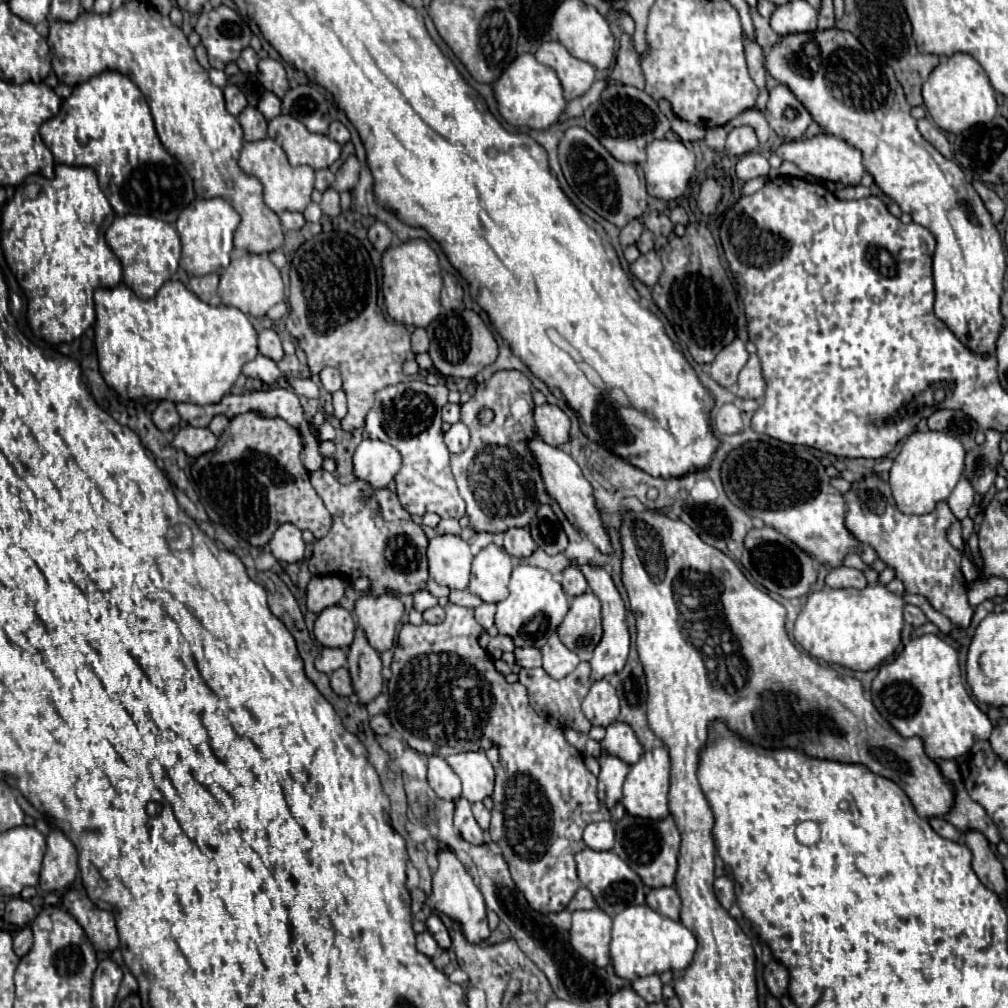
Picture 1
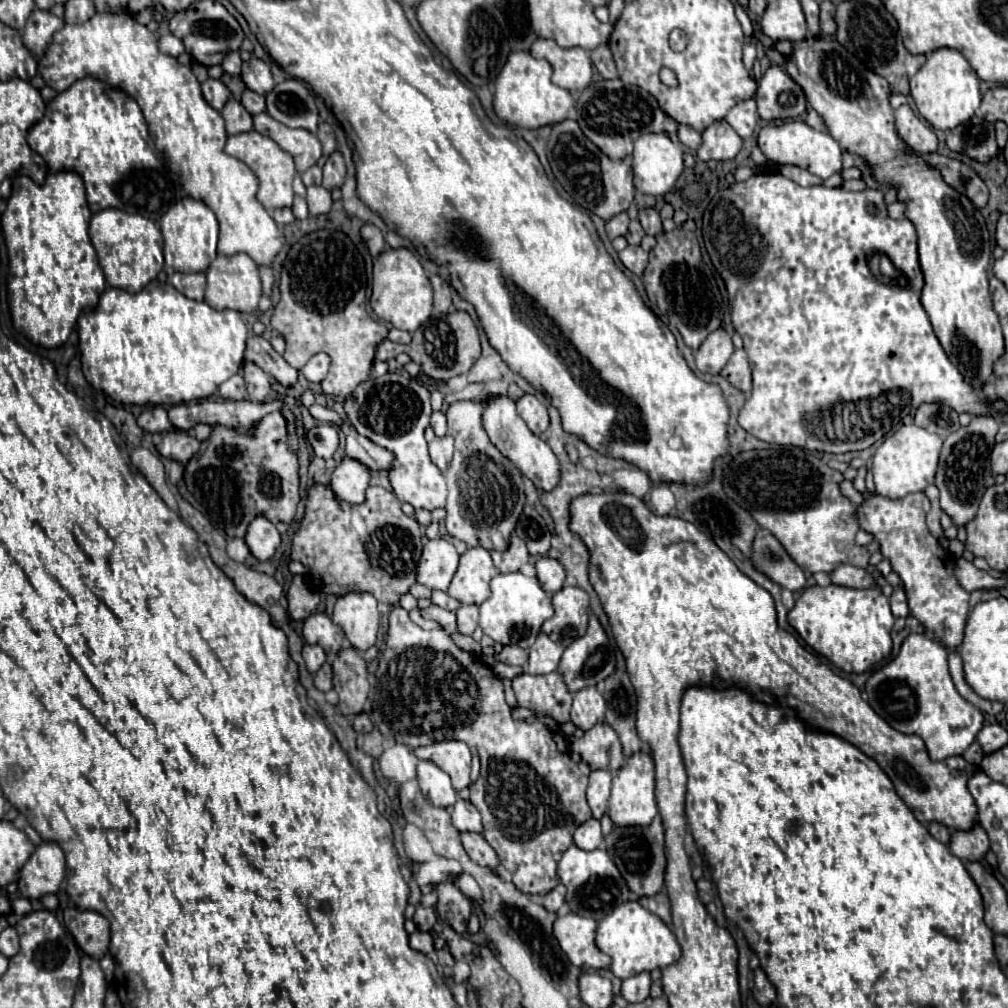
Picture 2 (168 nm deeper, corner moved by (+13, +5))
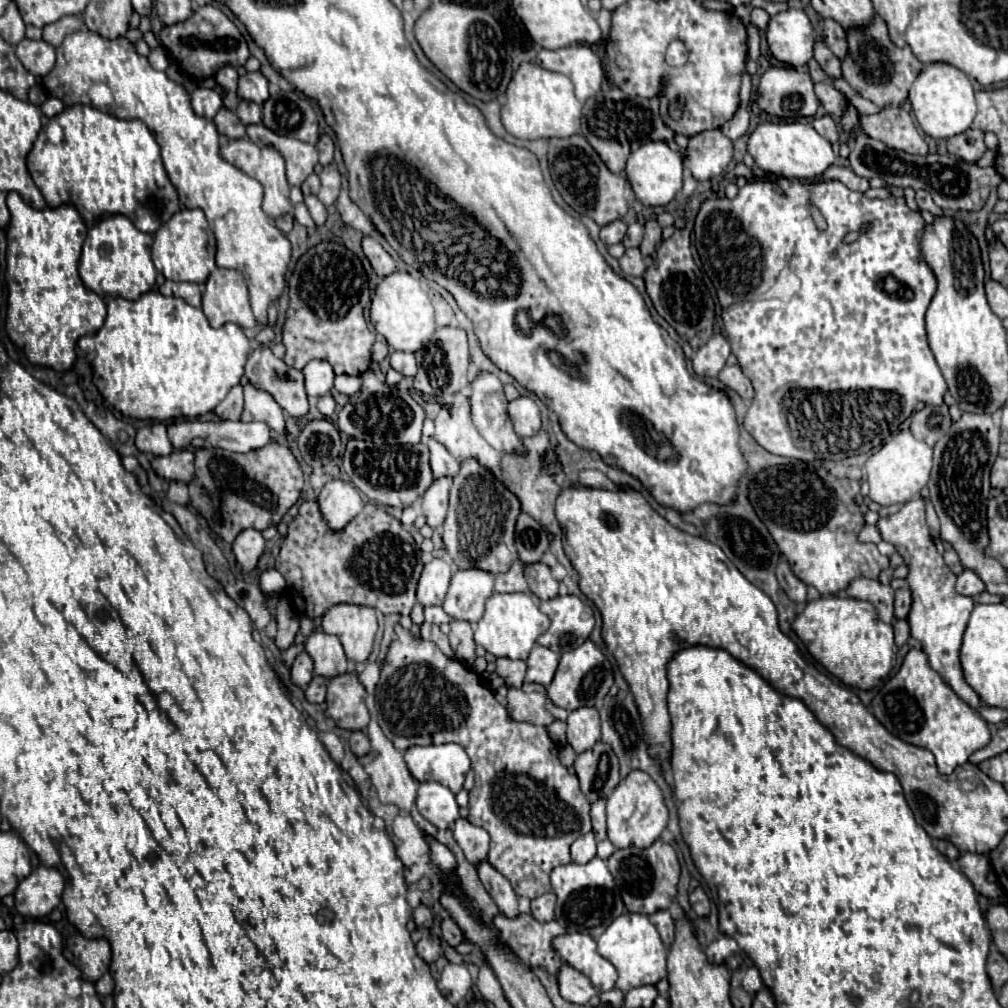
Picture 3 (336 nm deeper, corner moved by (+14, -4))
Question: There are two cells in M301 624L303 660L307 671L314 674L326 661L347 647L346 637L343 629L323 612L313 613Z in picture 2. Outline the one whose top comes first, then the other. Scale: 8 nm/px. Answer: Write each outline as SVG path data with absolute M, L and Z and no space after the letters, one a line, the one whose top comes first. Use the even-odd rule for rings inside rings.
M313 613L301 624L300 633L304 642L319 645L328 657L336 656L339 651L347 647L343 629L335 625L325 613Z
M304 642L302 648L302 656L303 660L305 660L307 671L312 674L317 672L318 669L320 669L321 666L330 659L330 657L325 654L325 651L322 647L306 642Z

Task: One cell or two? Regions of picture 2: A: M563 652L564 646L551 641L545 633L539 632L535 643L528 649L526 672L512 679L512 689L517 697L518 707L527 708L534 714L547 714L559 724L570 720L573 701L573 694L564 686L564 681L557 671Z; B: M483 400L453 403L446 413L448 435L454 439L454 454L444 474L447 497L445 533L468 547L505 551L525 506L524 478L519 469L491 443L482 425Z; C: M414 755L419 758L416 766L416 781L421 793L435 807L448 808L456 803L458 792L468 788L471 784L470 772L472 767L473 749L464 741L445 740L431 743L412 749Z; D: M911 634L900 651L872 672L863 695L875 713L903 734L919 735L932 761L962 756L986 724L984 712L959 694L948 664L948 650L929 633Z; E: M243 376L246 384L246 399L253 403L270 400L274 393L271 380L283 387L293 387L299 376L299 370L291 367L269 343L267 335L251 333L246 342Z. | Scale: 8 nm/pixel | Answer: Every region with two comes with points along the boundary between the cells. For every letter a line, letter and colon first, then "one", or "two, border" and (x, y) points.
A: two, border (556, 670), (543, 674), (528, 674), (526, 671)
B: one
C: two, border (419, 760), (424, 759), (434, 762), (448, 776), (451, 786), (457, 792)
D: one
E: two, border (244, 362), (252, 362), (270, 377)

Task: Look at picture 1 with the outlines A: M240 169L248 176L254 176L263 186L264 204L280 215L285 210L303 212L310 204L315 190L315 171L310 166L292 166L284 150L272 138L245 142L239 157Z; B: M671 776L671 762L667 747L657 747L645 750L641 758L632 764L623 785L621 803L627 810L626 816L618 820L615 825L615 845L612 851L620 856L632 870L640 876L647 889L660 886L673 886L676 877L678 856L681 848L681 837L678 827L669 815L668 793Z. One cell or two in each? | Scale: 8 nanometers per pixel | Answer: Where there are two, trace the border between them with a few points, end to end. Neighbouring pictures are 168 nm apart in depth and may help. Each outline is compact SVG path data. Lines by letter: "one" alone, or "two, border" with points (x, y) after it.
A: one
B: two, border (627, 814), (650, 817), (652, 819), (661, 819), (669, 815)

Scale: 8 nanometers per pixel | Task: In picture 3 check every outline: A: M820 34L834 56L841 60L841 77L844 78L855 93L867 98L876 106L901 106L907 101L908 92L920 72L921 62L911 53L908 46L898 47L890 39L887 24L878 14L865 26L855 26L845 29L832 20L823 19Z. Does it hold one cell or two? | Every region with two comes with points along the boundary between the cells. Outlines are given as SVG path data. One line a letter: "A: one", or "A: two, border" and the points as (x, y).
A: two, border (845, 29), (847, 51), (841, 60)

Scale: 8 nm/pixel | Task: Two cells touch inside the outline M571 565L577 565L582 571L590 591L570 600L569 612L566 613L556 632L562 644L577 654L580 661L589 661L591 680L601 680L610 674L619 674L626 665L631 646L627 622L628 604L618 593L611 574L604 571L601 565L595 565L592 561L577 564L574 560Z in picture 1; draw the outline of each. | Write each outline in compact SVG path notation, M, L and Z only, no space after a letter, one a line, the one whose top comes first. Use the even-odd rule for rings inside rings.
M572 560L571 565L577 565L578 569L584 574L588 581L589 589L596 595L601 602L601 620L603 626L602 640L594 649L592 658L589 661L591 667L591 680L601 680L607 678L610 674L621 672L624 669L630 651L630 632L628 631L627 611L628 604L623 601L619 591L616 589L611 574L603 570L601 565L595 565L594 562L577 564Z
M588 591L570 600L569 612L556 632L580 661L590 661L603 635L600 599Z

